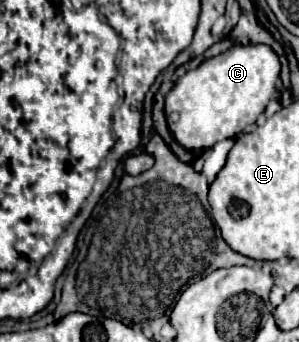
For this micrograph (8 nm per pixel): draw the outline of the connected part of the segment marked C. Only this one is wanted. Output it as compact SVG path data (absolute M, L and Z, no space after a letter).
M254 43L234 45L228 51L206 59L196 69L184 73L176 81L172 91L166 95L164 111L166 111L168 127L174 135L174 139L182 147L188 147L190 151L204 151L222 139L230 139L230 137L244 133L246 127L252 127L256 123L256 119L260 117L260 113L266 109L268 101L274 95L274 89L276 89L274 83L278 81L278 77L280 77L280 59L272 51L270 45L262 45L262 43L258 43L258 45L254 45Z

